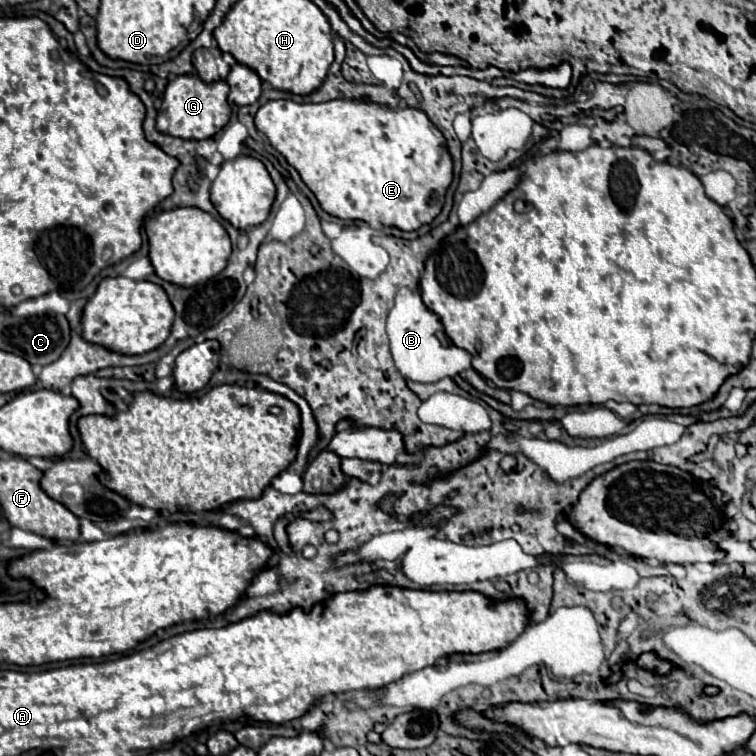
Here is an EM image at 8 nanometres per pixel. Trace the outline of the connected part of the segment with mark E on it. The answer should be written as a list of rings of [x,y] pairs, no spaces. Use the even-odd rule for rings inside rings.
[[[273,100],[257,110],[255,126],[299,172],[307,188],[319,200],[319,206],[335,218],[363,220],[371,226],[393,226],[411,232],[433,222],[443,208],[445,192],[453,180],[453,164],[443,134],[425,112],[415,108],[393,110],[361,100],[329,100],[323,104]]]

